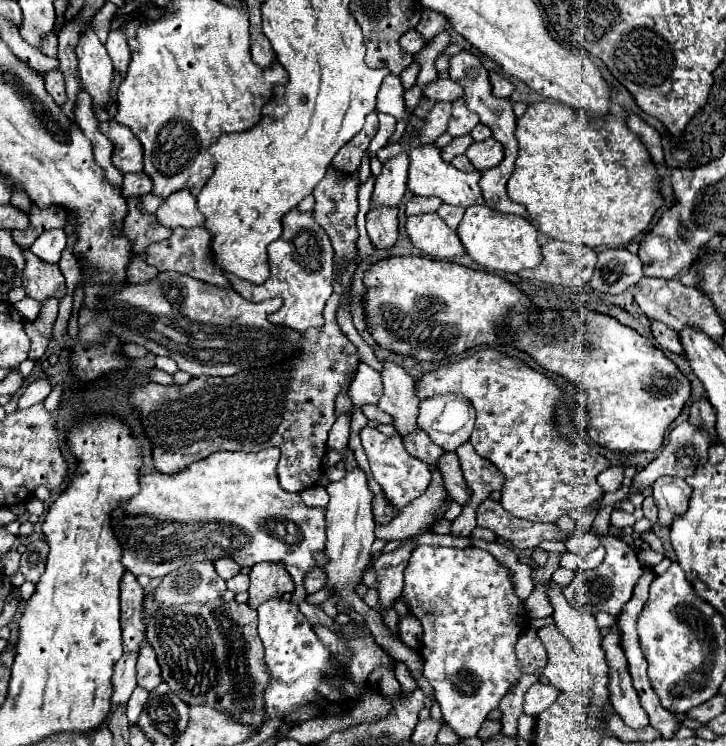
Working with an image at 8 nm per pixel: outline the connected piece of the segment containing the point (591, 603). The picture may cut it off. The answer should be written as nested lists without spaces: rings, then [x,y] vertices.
[[[604,535],[602,545],[606,547],[604,563],[598,569],[582,571],[582,585],[566,585],[564,597],[568,599],[568,603],[572,607],[576,607],[580,611],[586,611],[586,613],[606,611],[610,615],[618,615],[632,597],[632,589],[642,575],[642,565],[636,561],[634,549],[628,547],[624,541],[616,539],[614,535]]]

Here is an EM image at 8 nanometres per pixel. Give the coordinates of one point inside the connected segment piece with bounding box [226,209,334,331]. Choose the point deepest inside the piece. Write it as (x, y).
(301, 258)

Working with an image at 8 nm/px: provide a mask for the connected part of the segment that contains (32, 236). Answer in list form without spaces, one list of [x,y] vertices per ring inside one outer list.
[[[32,203],[32,209],[30,209],[30,225],[28,229],[20,231],[20,229],[14,229],[12,231],[12,237],[14,241],[24,247],[24,245],[32,245],[40,233],[48,231],[48,229],[54,229],[54,227],[64,227],[68,221],[68,211],[62,209],[60,205],[50,205],[46,209],[40,209]]]

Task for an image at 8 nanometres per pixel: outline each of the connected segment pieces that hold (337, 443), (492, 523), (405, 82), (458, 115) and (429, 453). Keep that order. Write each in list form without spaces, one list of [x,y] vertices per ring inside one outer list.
[[[340,413],[336,415],[336,421],[328,433],[328,447],[342,453],[344,449],[348,449],[348,437],[350,437],[350,415]]]
[[[486,499],[478,507],[476,519],[480,527],[492,529],[498,537],[510,541],[520,549],[536,549],[538,543],[544,539],[564,541],[568,537],[554,523],[520,521],[518,517],[512,517],[498,501],[492,501],[492,499]]]
[[[415,60],[409,67],[402,71],[402,73],[400,74],[400,79],[405,91],[411,89],[414,86],[418,73],[419,65]]]
[[[460,97],[456,101],[452,101],[452,117],[448,121],[448,133],[452,137],[460,137],[460,135],[468,135],[476,125],[478,125],[478,117],[476,113],[472,113],[466,107],[466,101]]]
[[[420,427],[414,433],[408,433],[406,437],[402,435],[402,443],[410,455],[422,459],[428,465],[436,465],[436,459],[444,453]]]

